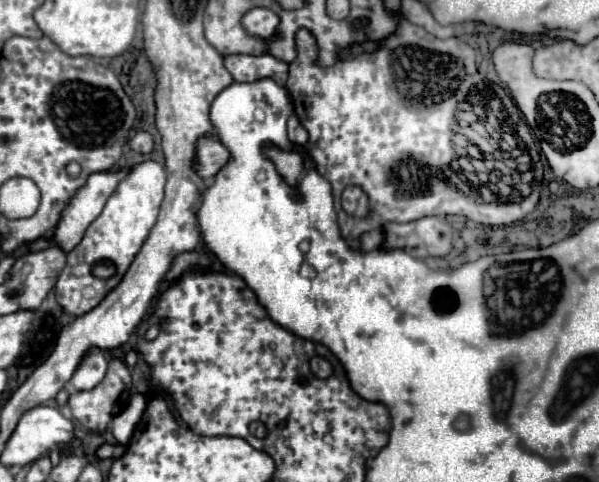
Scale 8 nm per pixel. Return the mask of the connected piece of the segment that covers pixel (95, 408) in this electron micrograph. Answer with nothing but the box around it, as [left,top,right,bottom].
[69,357,131,431]

